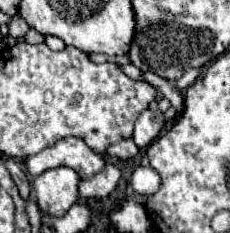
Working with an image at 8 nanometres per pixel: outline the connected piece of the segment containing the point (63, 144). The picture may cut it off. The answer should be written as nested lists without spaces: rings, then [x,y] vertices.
[[[61,138],[55,146],[23,158],[23,164],[31,176],[39,176],[49,168],[67,166],[73,168],[81,178],[91,178],[105,166],[105,160],[101,154],[95,154],[81,138]]]

